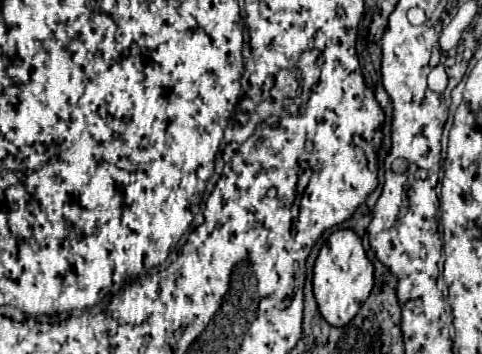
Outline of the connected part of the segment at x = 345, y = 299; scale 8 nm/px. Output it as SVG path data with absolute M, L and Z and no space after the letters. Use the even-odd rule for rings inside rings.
M352 229L334 231L322 245L314 267L314 297L322 317L336 327L348 325L358 313L360 305L368 299L374 287L374 265L366 257L362 239Z

